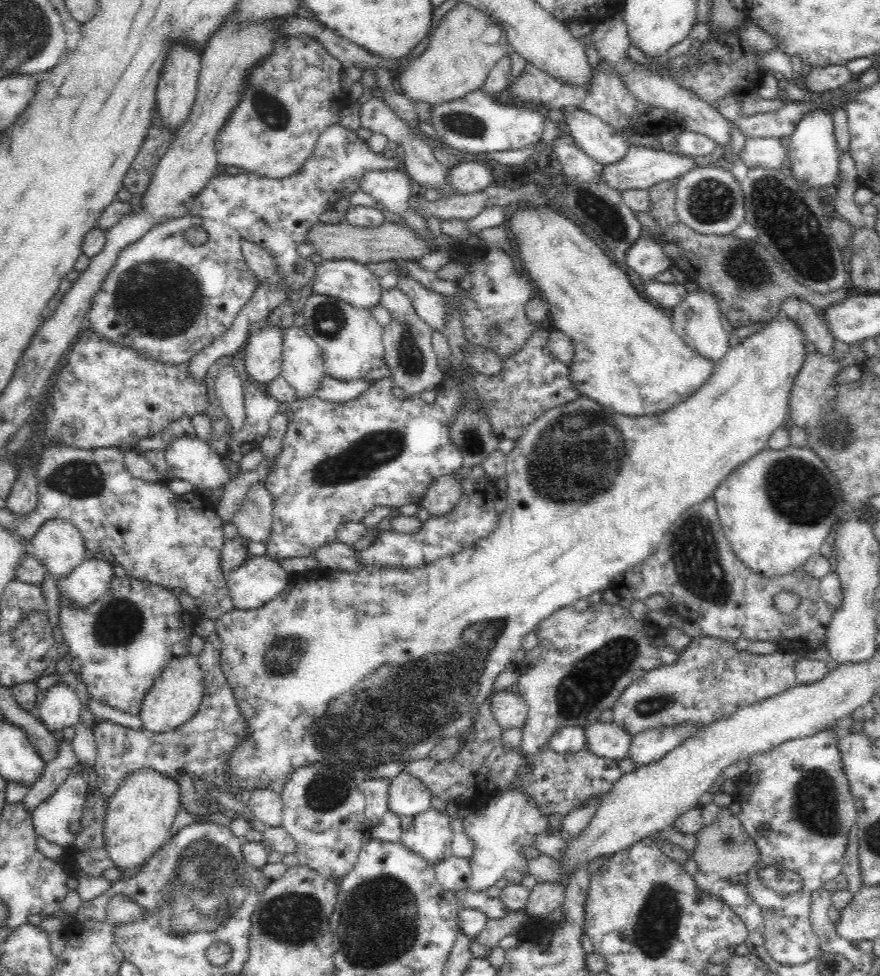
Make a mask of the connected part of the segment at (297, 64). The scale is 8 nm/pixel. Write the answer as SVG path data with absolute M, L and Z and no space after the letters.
M308 36L283 37L275 41L270 54L248 70L240 101L215 138L214 148L220 166L237 166L243 172L273 179L298 172L311 158L318 137L329 126L339 124L342 110L348 106L349 94L340 83L343 69L344 64Z

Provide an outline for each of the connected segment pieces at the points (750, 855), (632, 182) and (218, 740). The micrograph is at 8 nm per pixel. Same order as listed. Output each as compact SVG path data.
M724 807L719 812L719 817L711 825L700 828L694 834L694 838L694 850L689 851L689 856L704 875L729 880L729 878L738 877L739 874L746 874L758 860L758 847L750 837L746 836L739 817L733 815L730 807Z
M630 146L626 154L612 164L602 165L602 174L598 180L600 186L608 186L620 190L640 189L646 190L654 184L662 181L671 181L686 174L690 168L694 168L698 162L690 156L682 156L671 149L653 149L646 146Z
M214 632L204 640L204 649L197 658L203 672L205 695L198 712L187 722L174 730L162 734L154 734L146 730L124 728L114 722L99 720L93 731L98 747L95 762L97 789L102 797L109 798L118 790L122 781L140 769L152 769L166 777L179 779L179 772L186 772L194 780L199 790L199 798L203 802L214 802L210 798L208 786L213 785L223 793L234 795L235 784L229 780L227 764L231 752L244 740L250 738L250 729L242 716L241 709L230 686L225 672L221 669L222 643L218 633Z

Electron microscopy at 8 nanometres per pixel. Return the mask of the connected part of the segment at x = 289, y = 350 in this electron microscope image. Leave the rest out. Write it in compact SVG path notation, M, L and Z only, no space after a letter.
M291 325L283 330L282 378L292 389L296 399L317 397L321 380L326 375L325 360L320 347L304 331Z

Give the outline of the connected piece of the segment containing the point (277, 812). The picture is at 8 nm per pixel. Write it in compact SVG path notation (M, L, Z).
M254 789L251 794L251 799L246 806L260 822L275 826L281 824L282 799L272 789Z

